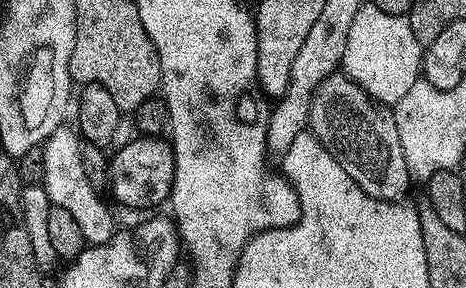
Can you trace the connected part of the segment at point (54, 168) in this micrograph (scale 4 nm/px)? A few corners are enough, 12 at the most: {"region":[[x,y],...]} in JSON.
{"region":[[77,130],[44,140],[42,184],[88,245],[117,232],[109,202],[86,177]]}

